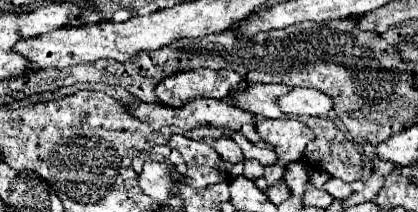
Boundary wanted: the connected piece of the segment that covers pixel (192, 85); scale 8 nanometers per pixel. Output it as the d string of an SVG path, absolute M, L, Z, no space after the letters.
M185 70L157 84L157 98L173 108L181 108L191 98L225 100L241 82L241 76L229 70Z

